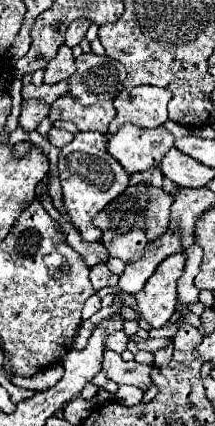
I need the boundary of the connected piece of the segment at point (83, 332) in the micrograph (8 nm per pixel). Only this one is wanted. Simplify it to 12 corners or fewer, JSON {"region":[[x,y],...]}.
{"region":[[82,320],[73,349],[85,347],[96,324]]}

